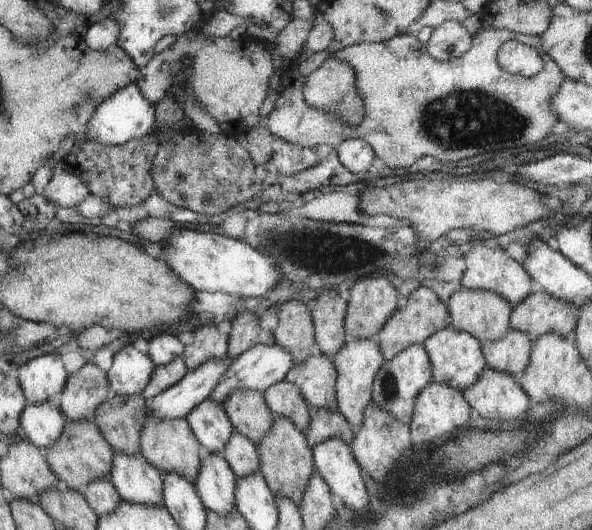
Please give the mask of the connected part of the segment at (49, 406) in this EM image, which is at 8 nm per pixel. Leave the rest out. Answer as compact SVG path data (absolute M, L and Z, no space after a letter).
M56 400L27 404L20 414L20 424L25 437L40 450L54 446L68 422L62 413Z

